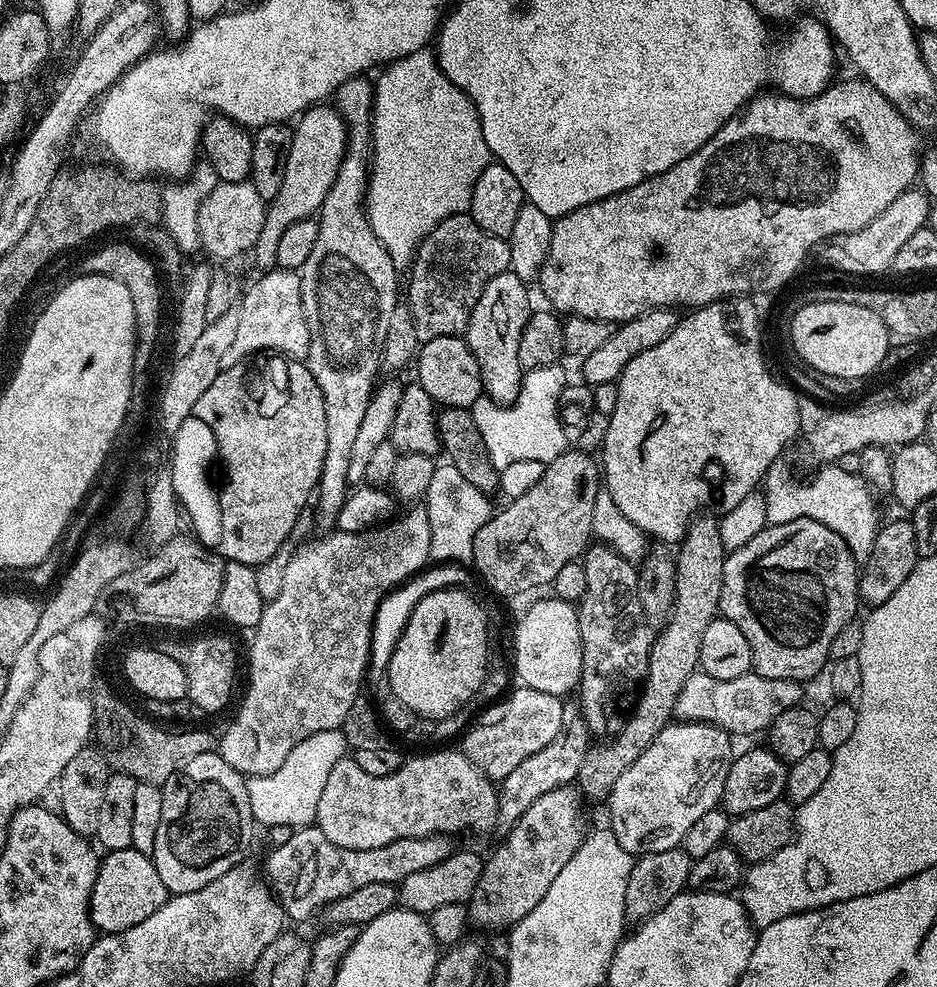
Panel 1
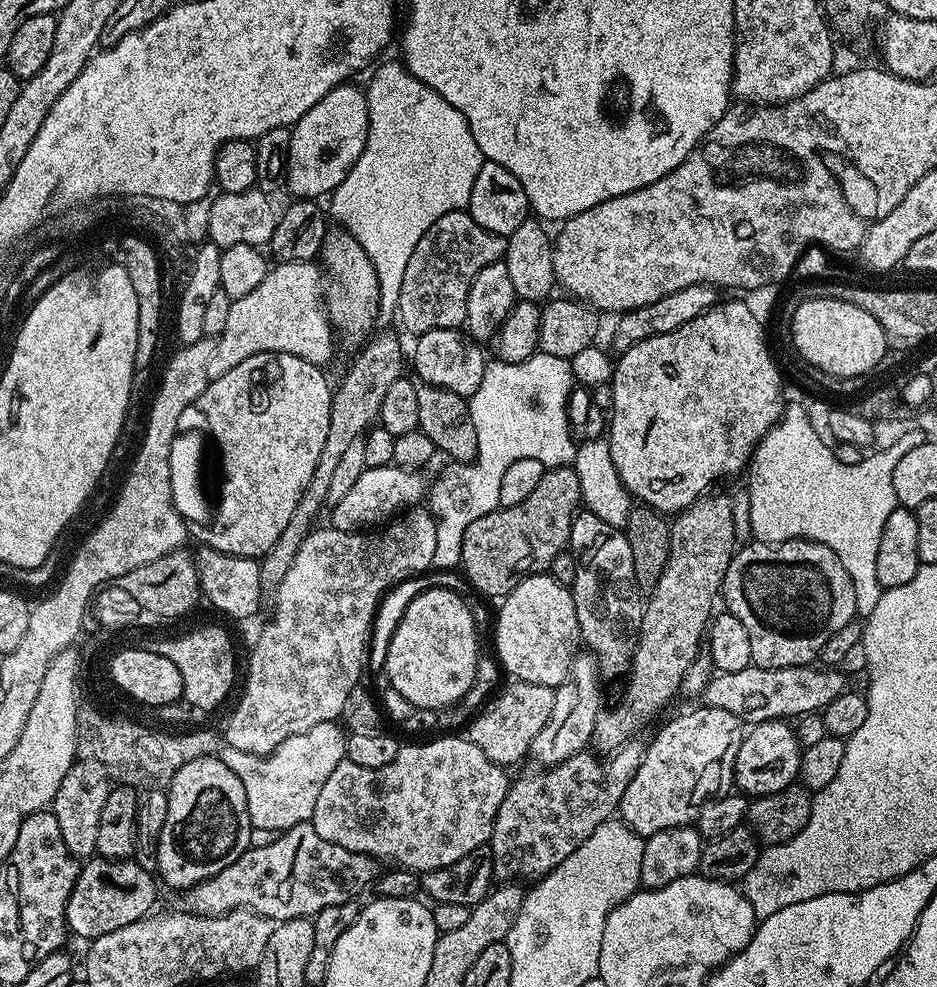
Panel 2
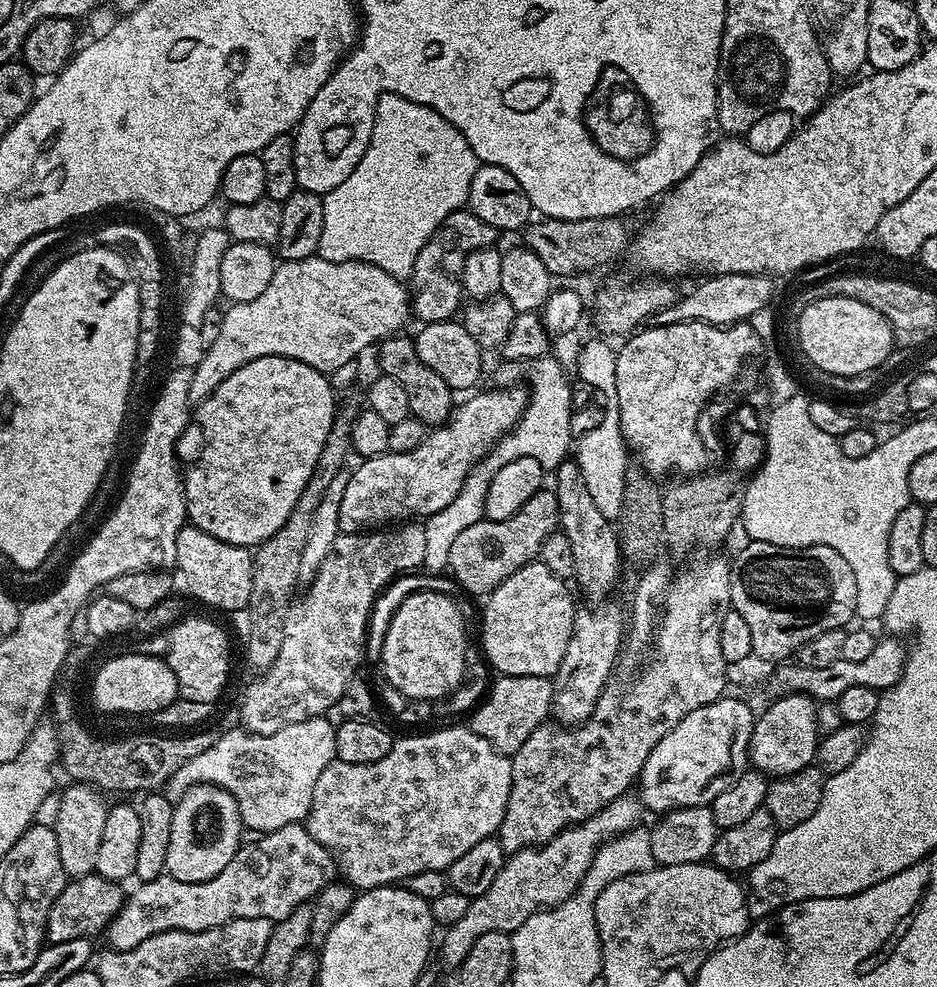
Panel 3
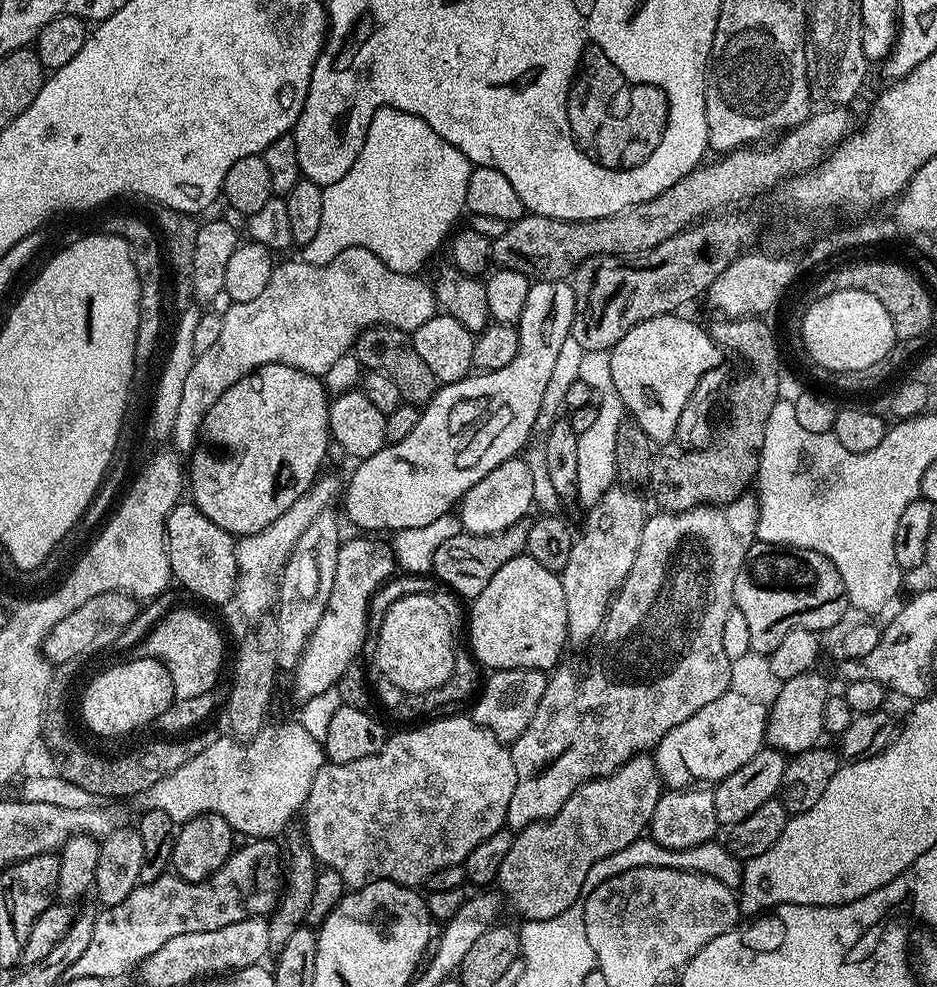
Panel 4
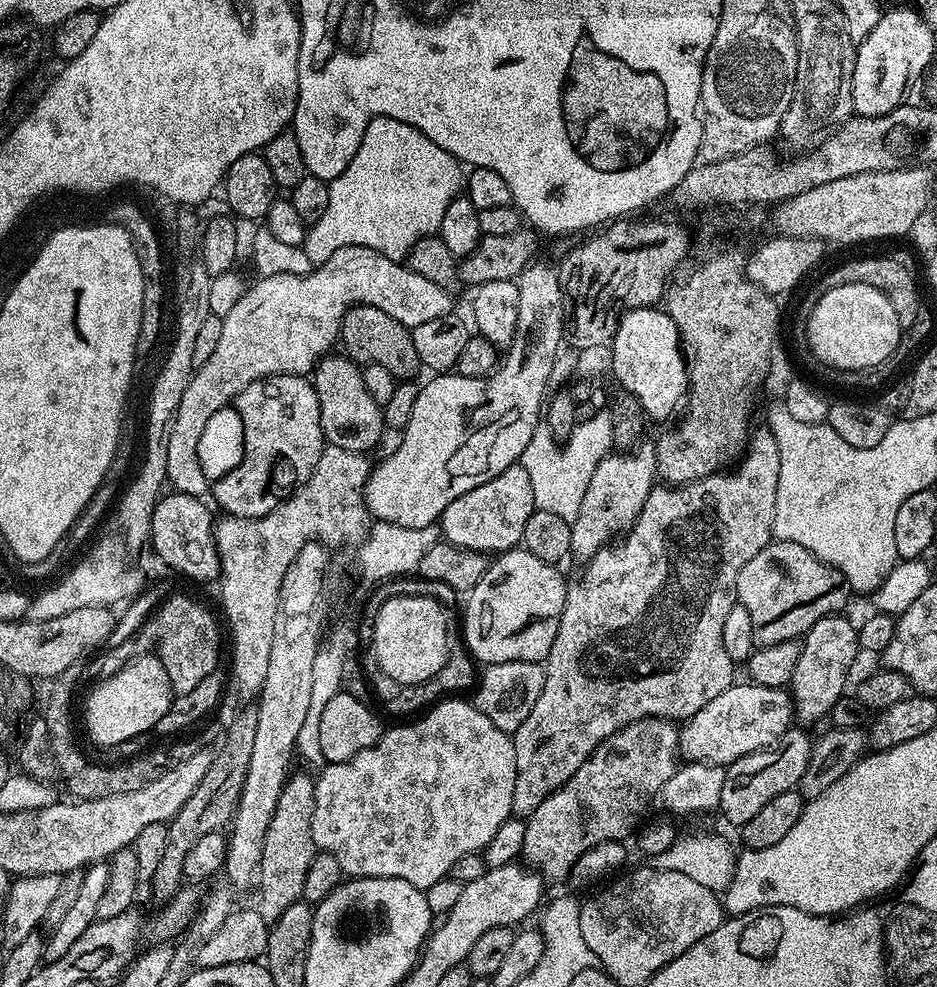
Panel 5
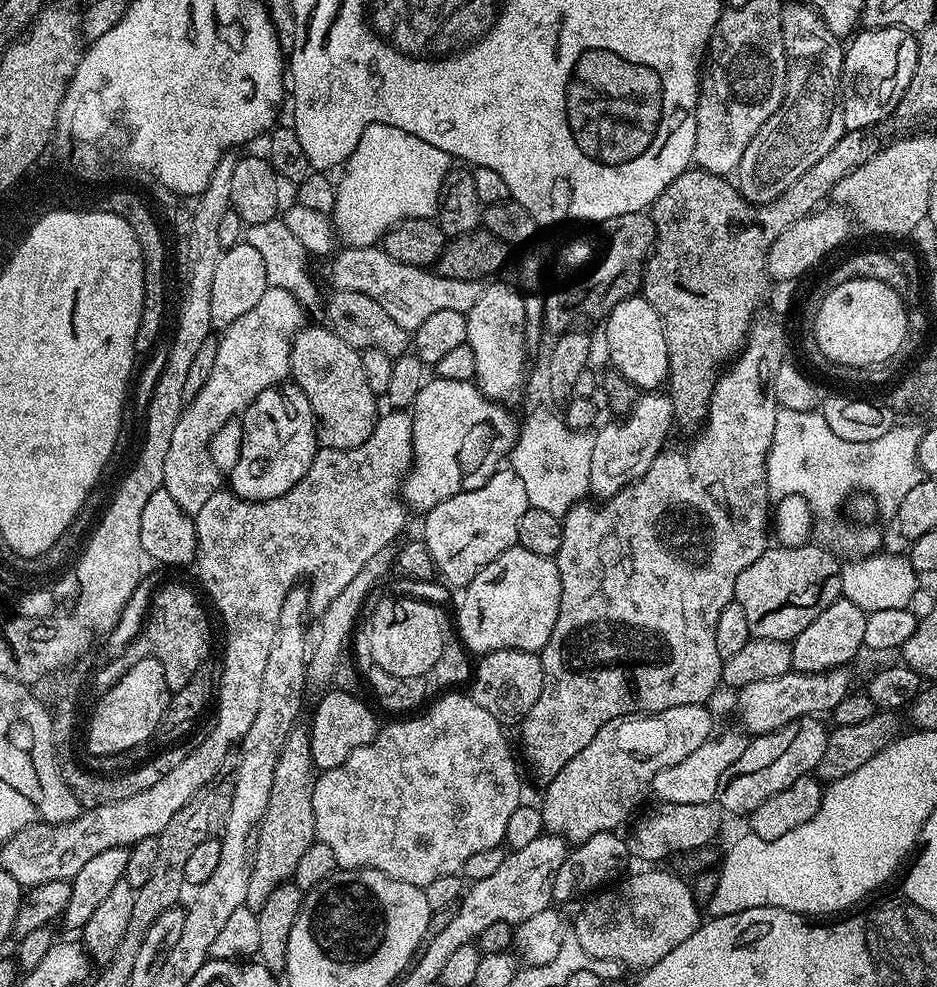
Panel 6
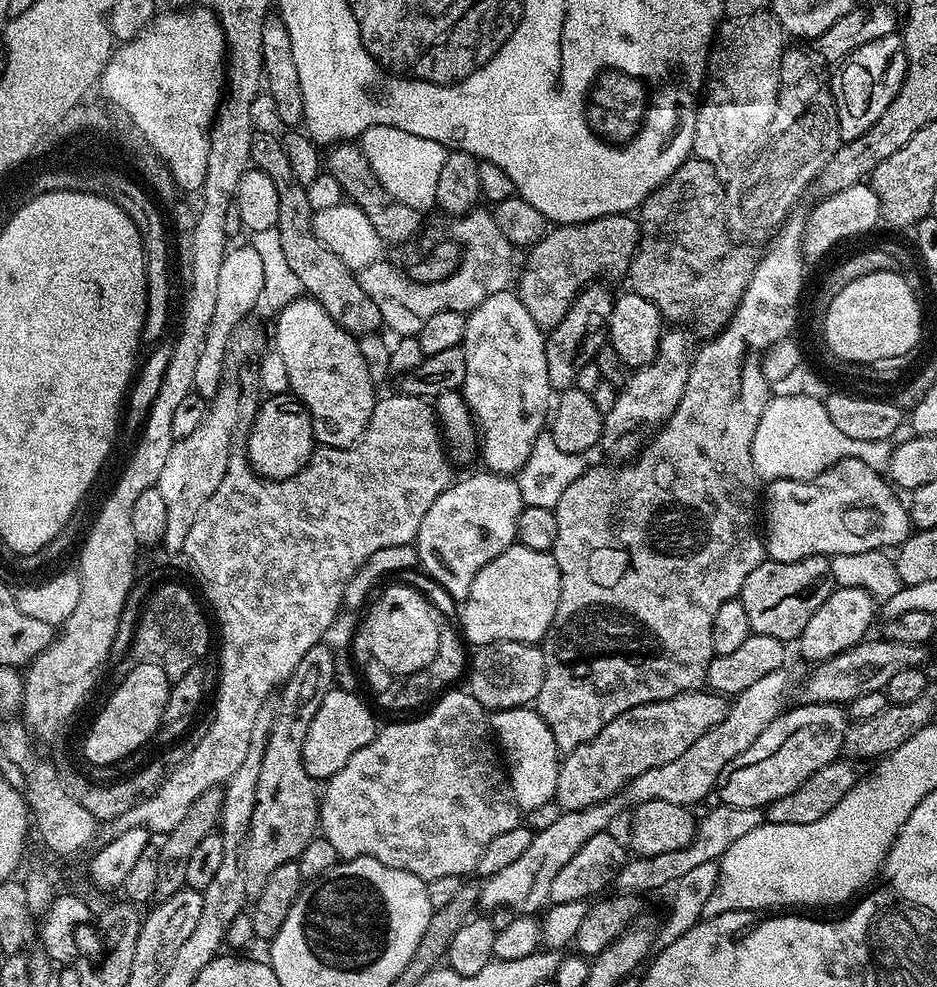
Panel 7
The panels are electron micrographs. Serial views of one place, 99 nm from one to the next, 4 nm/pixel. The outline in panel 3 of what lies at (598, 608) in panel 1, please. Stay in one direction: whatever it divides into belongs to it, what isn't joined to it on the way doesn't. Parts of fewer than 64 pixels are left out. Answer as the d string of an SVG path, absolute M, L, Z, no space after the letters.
M575 459L562 461L555 468L554 476L556 476L554 491L560 511L558 528L566 534L566 538L570 538L570 546L574 550L575 583L580 583L588 596L607 597L604 595L615 586L616 579L620 576L620 564L622 565L617 529L613 521L604 517L602 510L598 510L594 498L590 498L590 490L586 490L586 478L582 478L582 470Z

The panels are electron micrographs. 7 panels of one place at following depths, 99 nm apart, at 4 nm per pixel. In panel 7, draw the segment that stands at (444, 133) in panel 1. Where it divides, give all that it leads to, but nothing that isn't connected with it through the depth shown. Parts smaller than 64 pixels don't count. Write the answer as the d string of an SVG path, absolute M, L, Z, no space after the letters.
M370 126L370 130L359 136L358 143L366 154L366 162L370 162L370 170L384 187L385 197L421 210L435 205L438 177L442 175L449 149L430 138L418 138L418 134L406 134L406 130L394 126Z

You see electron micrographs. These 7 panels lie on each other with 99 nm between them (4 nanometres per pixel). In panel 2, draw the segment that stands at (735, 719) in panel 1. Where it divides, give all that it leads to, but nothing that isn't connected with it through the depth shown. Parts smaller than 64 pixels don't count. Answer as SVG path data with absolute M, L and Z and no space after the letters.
M750 666L746 670L733 672L716 672L704 686L703 703L709 708L728 710L745 725L751 726L783 720L799 718L811 712L820 712L838 694L849 687L849 677L832 666L786 666L785 668L757 668Z

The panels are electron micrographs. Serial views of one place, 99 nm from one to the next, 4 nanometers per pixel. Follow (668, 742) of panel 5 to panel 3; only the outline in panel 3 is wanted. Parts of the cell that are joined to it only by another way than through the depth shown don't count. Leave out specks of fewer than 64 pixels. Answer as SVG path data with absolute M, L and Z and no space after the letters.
M625 794L614 802L610 802L601 812L596 812L580 824L564 828L545 844L531 848L521 848L507 857L498 870L498 878L494 878L490 890L486 894L478 894L469 899L466 915L459 922L447 925L443 929L444 937L439 937L438 952L452 970L459 969L469 954L471 947L482 934L490 931L514 933L526 918L530 918L541 908L553 908L566 898L570 898L578 890L586 870L597 850L606 840L612 840L622 832L641 823L642 805L635 795Z

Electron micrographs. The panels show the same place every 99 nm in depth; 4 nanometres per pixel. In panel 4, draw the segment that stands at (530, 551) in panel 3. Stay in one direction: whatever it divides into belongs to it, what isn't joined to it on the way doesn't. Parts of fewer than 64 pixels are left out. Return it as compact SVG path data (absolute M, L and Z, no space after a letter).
M522 519L498 534L472 536L461 531L458 536L442 543L434 552L431 575L439 580L445 589L453 588L460 596L474 598L482 594L482 590L486 590L486 582L490 582L490 578L494 578L494 574L498 574L498 570L506 566L510 558L525 555L529 527L529 521Z

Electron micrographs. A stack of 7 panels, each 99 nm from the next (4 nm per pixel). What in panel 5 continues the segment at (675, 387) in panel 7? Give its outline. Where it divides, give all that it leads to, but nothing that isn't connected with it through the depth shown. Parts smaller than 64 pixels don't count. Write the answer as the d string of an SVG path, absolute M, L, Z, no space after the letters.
M640 442L627 452L616 452L602 458L590 477L590 486L582 494L582 506L570 521L572 526L571 555L587 558L593 556L605 544L631 528L637 514L644 509L650 490L657 483L655 443Z

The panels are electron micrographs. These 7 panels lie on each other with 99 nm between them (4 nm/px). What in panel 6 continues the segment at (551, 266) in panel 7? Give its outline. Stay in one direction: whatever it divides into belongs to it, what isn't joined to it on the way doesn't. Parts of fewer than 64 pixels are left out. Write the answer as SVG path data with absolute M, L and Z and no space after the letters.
M647 211L618 214L618 218L604 220L591 229L589 236L580 236L572 240L560 252L556 260L556 285L552 293L544 296L543 327L553 334L565 331L566 326L572 326L576 316L585 316L588 320L603 321L620 300L637 295L641 291L644 279L644 266L654 247L654 229L652 218Z

